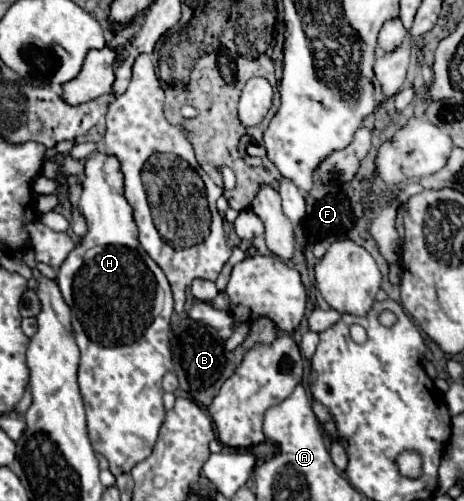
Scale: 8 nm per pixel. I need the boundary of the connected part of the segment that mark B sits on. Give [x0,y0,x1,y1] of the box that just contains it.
[170,318,276,408]

